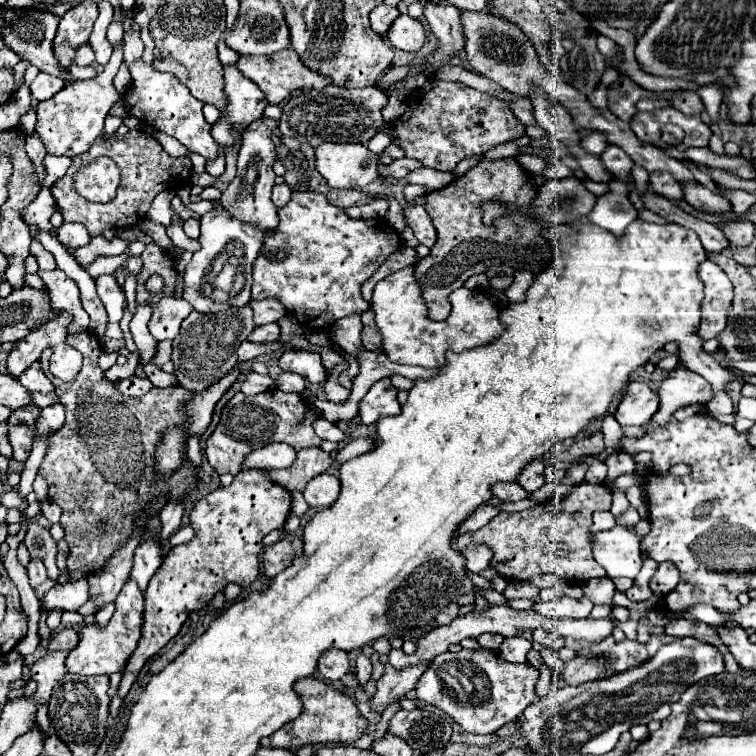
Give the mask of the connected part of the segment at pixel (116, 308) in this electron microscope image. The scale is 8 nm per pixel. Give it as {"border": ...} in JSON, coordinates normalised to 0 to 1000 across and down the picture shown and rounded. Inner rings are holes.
{"border":[[[148,364],[130,366],[127,380],[130,380],[130,390],[143,411],[143,427],[156,427],[161,422],[161,403],[164,403],[167,393],[159,385],[153,369]]]}

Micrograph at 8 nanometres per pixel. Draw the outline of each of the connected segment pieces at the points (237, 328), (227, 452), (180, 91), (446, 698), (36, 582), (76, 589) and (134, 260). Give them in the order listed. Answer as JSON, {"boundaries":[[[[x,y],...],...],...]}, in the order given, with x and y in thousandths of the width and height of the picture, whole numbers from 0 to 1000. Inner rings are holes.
{"boundaries":[[[[299,409],[296,414],[262,414],[254,411],[238,433],[235,446],[230,446],[230,467],[228,467],[228,480],[230,480],[230,493],[235,501],[235,509],[254,517],[265,520],[291,504],[312,480],[315,470],[312,462],[315,456],[336,438],[336,422],[333,411],[310,411]]],[[[352,517],[336,525],[312,520],[294,544],[291,560],[272,583],[272,607],[286,626],[317,626],[320,607],[354,586],[378,586],[389,594],[423,591],[426,581],[415,573],[413,560],[421,554],[421,546],[392,520]]],[[[180,78],[172,86],[172,97],[175,97],[175,112],[164,123],[164,134],[172,142],[172,152],[201,165],[209,173],[233,181],[241,192],[246,192],[251,200],[265,202],[267,208],[288,208],[288,192],[286,187],[280,187],[280,165],[272,163],[267,152],[270,142],[267,134],[254,128],[251,120],[230,99],[209,97],[188,78]]],[[[611,858],[606,864],[595,864],[595,861],[582,864],[553,898],[550,919],[561,930],[574,933],[587,943],[593,943],[619,970],[640,972],[640,970],[659,967],[664,959],[683,954],[690,946],[690,940],[712,922],[706,911],[709,901],[712,901],[712,888],[698,877],[675,877],[651,858]]],[[[40,739],[40,745],[34,747],[34,755],[37,755],[37,766],[40,766],[42,779],[50,779],[58,769],[63,769],[63,763],[61,763],[61,750],[58,750],[58,745],[50,742],[50,739]]],[[[108,763],[103,769],[93,771],[74,771],[61,787],[58,787],[61,803],[79,803],[85,808],[103,808],[106,800],[116,795],[116,769]]],[[[177,337],[177,340],[169,340],[164,348],[161,348],[161,356],[164,356],[164,361],[167,361],[167,366],[172,366],[172,364],[185,364],[185,356],[188,356],[188,345],[185,345],[185,340],[183,337]]]]}

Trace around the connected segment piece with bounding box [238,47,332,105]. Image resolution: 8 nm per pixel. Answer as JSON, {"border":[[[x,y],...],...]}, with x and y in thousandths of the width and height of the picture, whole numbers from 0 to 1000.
{"border":[[[376,65],[376,67],[368,67],[368,70],[360,70],[360,73],[317,73],[317,81],[315,81],[315,89],[317,89],[317,97],[323,97],[323,102],[328,102],[333,110],[339,110],[347,123],[352,126],[354,136],[360,139],[368,139],[373,136],[384,120],[389,118],[402,118],[402,115],[413,115],[413,118],[429,118],[431,112],[439,110],[437,102],[429,102],[423,97],[413,97],[413,91],[407,91],[394,70],[389,65]]]}

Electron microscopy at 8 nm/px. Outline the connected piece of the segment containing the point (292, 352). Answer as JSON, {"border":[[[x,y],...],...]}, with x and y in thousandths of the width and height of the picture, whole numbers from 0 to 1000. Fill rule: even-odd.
{"border":[[[378,462],[368,478],[373,491],[394,493],[407,507],[429,507],[431,491],[423,478],[423,467],[407,462]]]}

